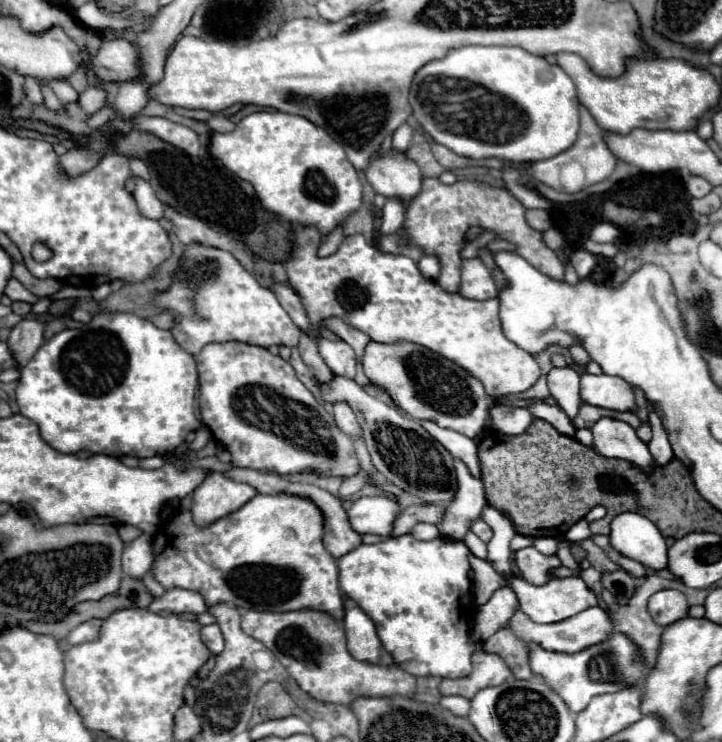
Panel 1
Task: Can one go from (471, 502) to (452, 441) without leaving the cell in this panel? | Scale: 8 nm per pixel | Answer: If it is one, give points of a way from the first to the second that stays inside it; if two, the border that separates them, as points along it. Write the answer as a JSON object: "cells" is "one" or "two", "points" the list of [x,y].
{"cells":"two","points":[[454,460],[461,460],[467,466],[469,473],[471,473],[473,477],[480,478]]}

